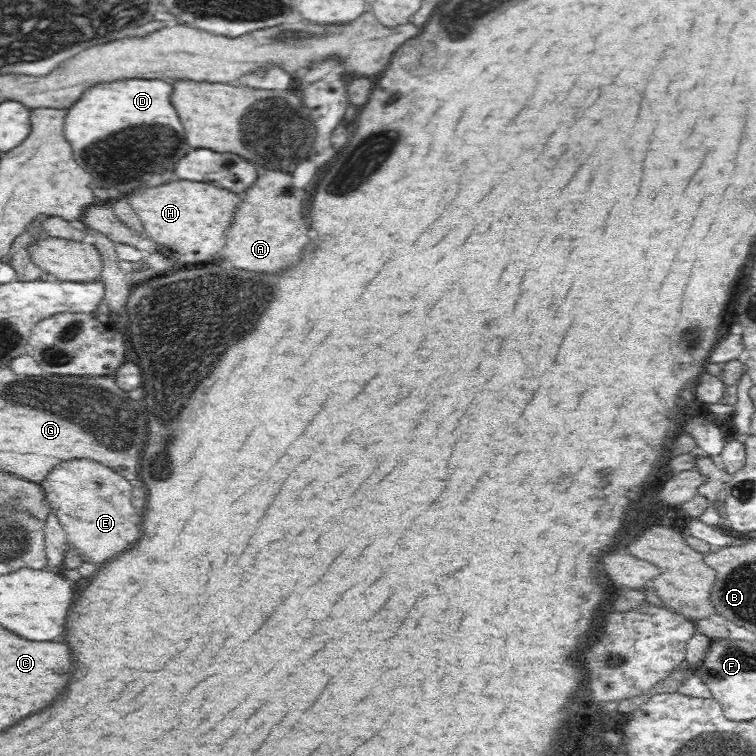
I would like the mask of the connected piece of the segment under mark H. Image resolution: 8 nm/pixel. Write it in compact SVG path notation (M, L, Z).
M178 180L148 188L142 194L134 196L130 204L142 220L146 234L164 248L164 254L178 254L178 260L192 258L192 262L196 262L208 260L224 246L224 232L234 222L234 212L240 202L242 198L230 190L214 188L212 184L190 184Z

